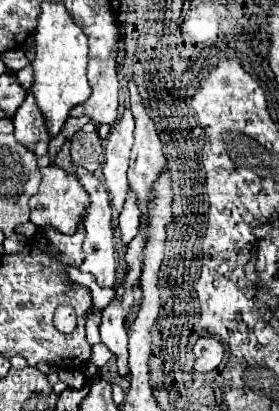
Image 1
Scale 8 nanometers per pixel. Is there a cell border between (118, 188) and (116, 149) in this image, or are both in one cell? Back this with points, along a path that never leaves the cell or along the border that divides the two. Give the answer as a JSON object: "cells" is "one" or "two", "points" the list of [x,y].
{"cells":"one","points":[[111,169]]}

